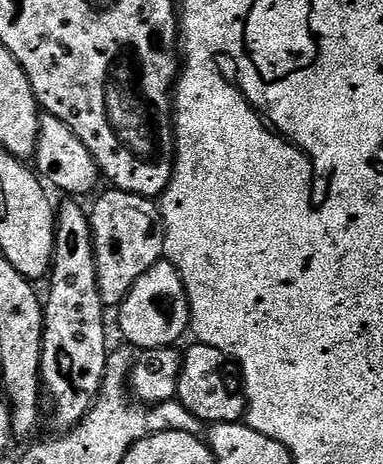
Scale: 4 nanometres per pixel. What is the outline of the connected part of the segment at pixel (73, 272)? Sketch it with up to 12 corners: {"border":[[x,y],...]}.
{"border":[[91,216],[55,220],[41,378],[66,433],[107,372]]}

